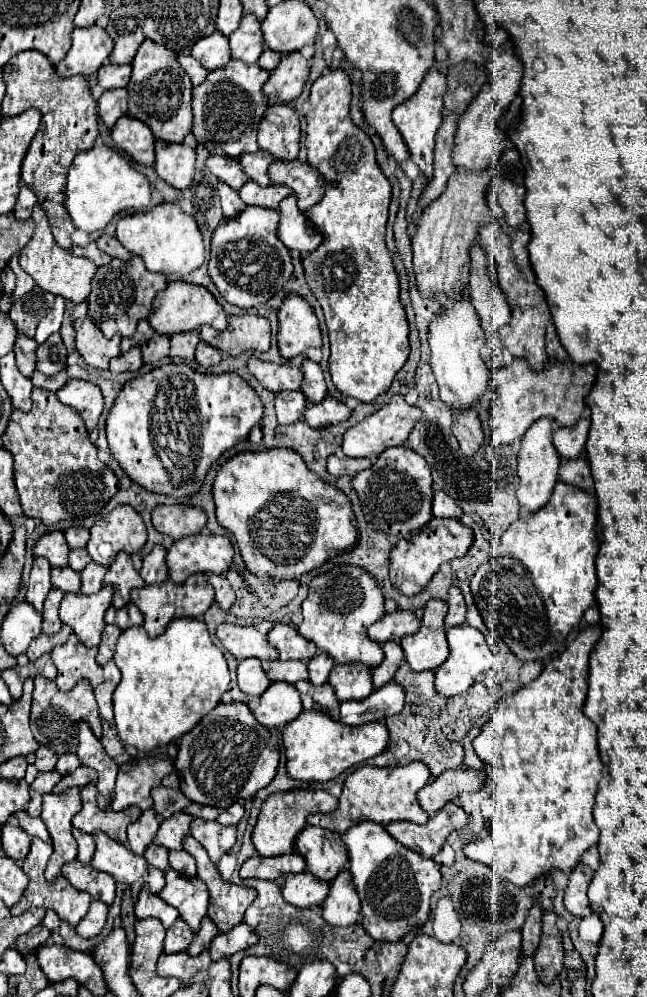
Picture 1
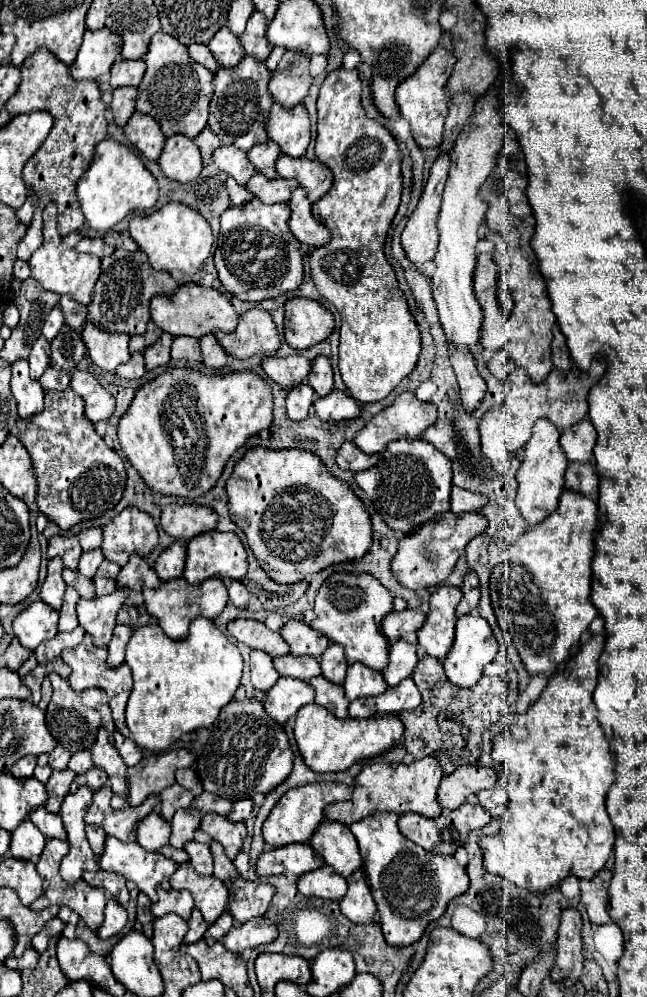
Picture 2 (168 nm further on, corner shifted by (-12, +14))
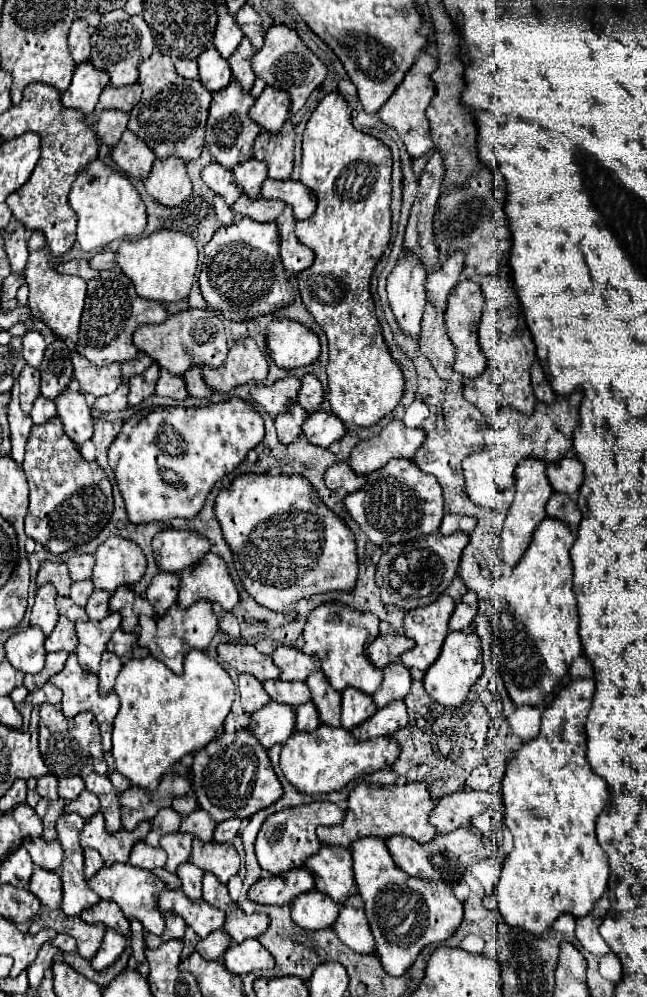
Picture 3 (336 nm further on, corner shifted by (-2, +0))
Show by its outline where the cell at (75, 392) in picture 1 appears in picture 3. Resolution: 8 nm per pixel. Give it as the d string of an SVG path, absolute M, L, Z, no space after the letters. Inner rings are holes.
M64 390L62 396L54 400L58 418L62 420L66 436L74 444L82 444L92 438L92 416L90 416L90 406L86 404L86 398L82 392L72 392Z

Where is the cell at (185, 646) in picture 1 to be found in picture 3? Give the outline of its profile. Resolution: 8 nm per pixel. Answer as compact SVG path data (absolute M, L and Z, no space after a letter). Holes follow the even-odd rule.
M202 650L186 654L182 676L176 676L152 656L128 660L114 684L114 692L120 698L120 712L112 730L112 756L118 772L134 786L156 790L172 764L184 754L202 750L202 746L216 738L232 708L234 688L228 672Z

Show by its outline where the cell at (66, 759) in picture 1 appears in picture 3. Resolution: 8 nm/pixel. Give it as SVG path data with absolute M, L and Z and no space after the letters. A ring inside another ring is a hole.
M68 776L60 780L60 798L68 802L76 800L82 790L84 790L84 780L80 776Z

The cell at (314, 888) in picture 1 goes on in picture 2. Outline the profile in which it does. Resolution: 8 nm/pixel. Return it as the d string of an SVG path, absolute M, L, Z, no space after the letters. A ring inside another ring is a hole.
M320 866L316 872L298 878L298 890L304 896L316 896L324 900L340 900L346 894L346 880L334 868Z

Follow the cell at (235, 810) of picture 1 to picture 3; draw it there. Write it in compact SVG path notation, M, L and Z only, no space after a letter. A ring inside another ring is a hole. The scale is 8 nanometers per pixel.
M228 818L220 824L216 824L216 830L214 830L214 842L220 842L220 844L226 844L226 842L232 842L238 834L238 828L240 828L240 818Z

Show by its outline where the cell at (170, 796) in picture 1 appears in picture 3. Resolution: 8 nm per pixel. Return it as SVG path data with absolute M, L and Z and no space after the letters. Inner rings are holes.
M162 808L158 814L156 814L156 818L152 820L152 832L146 836L146 844L148 846L154 846L154 848L158 848L160 844L160 838L164 836L164 834L174 834L174 832L178 832L178 828L180 828L180 814L178 812L174 812L172 808Z

